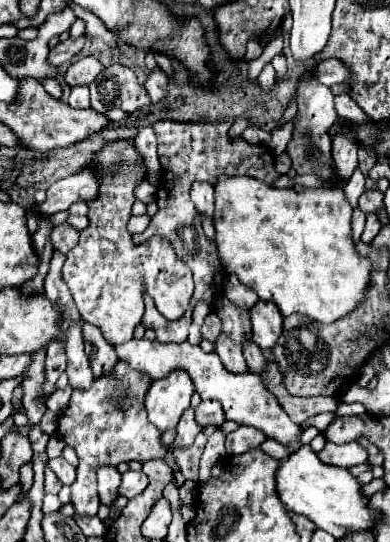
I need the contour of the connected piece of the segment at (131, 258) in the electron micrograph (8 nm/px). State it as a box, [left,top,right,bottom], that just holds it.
[62,140,194,346]

